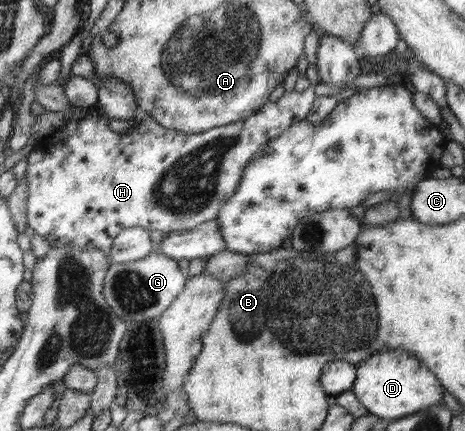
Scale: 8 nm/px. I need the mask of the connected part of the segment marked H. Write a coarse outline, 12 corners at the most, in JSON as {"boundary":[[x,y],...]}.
{"boundary":[[313,84],[197,134],[91,111],[27,157],[28,226],[109,253],[213,221]]}

